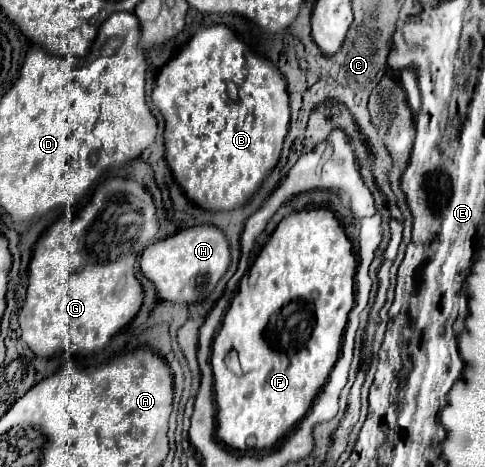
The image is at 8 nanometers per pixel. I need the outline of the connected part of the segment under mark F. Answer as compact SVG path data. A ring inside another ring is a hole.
M329 208L299 210L285 216L261 254L241 278L239 290L223 318L213 340L213 378L217 402L217 436L235 450L271 448L285 432L289 432L309 410L313 398L325 384L331 368L339 358L341 334L347 314L355 302L355 268L357 258L351 242ZM227 348L237 348L245 376L237 378L223 366Z

